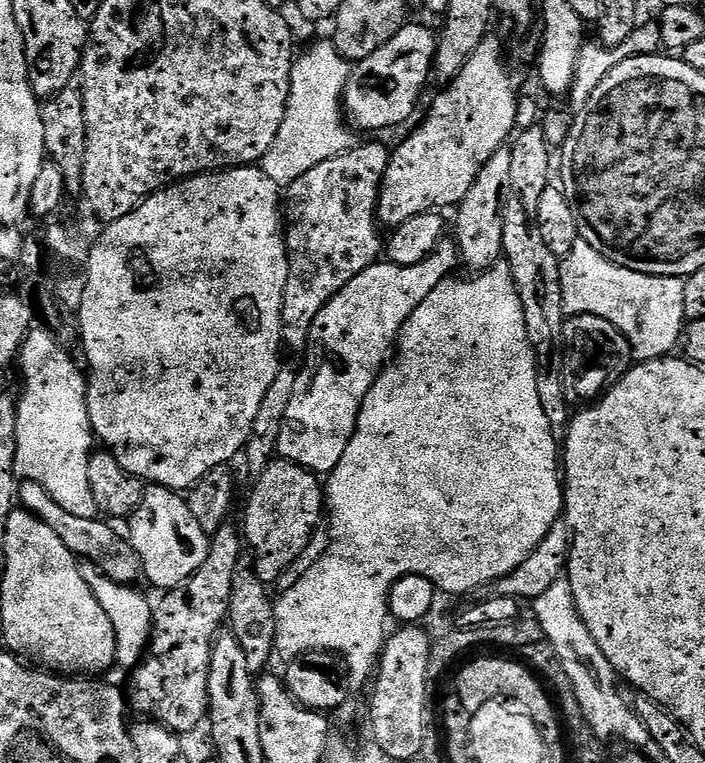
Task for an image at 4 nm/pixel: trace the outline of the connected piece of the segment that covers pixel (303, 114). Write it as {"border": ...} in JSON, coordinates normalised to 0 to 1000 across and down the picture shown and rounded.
{"border":[[[470,55],[448,58],[438,68],[431,68],[427,73],[424,69],[418,75],[406,155],[400,155],[394,181],[389,181],[389,191],[383,191],[372,211],[376,228],[389,240],[411,242],[428,233],[434,223],[445,223],[451,212],[462,212],[502,193],[501,169],[491,161],[485,145],[488,119],[499,101],[499,92],[501,85],[485,76],[485,71],[479,71]]]}

